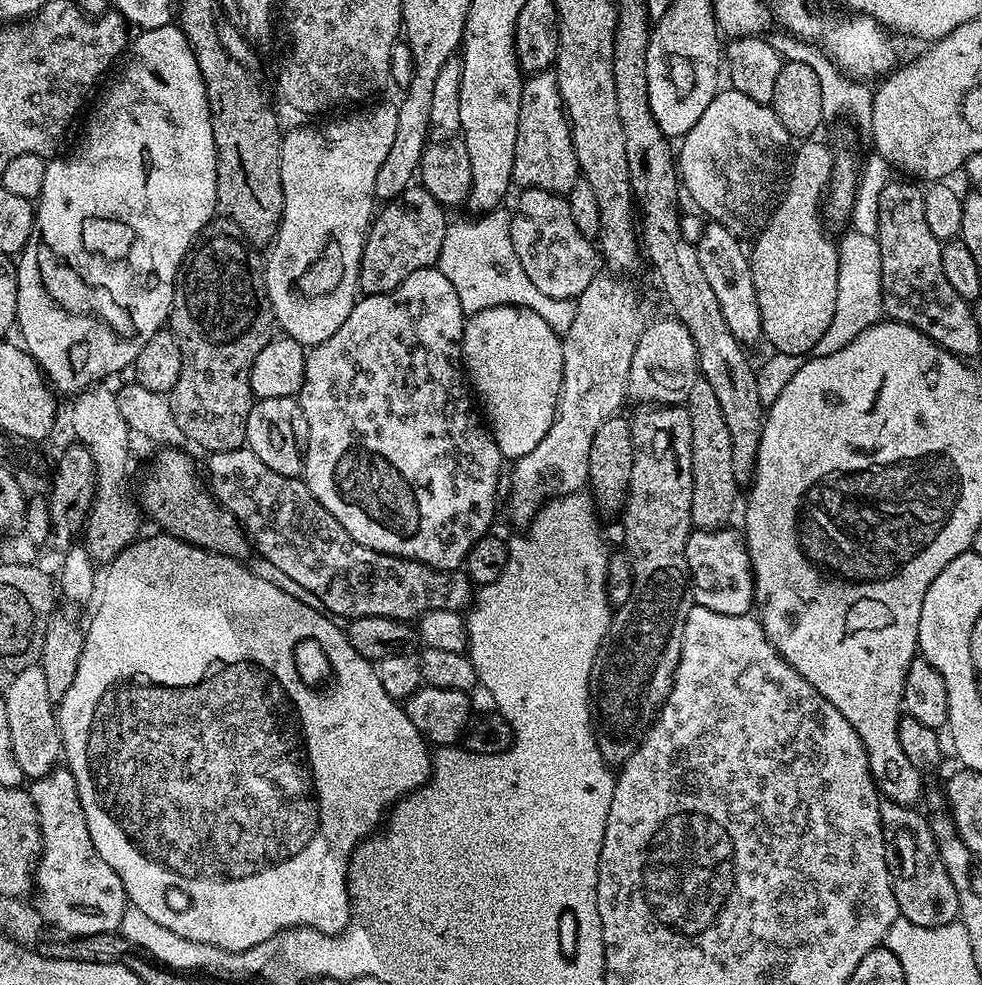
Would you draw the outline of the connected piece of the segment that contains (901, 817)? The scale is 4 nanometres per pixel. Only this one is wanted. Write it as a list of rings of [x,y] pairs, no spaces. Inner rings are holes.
[[[880,801],[884,853],[900,916],[914,922],[914,926],[927,928],[957,923],[960,907],[954,882],[950,882],[950,874],[942,866],[942,854],[938,854],[929,817],[916,811],[920,810],[907,804]]]

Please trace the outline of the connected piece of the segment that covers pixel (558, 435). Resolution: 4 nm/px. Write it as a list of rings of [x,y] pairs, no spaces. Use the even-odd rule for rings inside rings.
[[[596,275],[594,282],[576,297],[574,322],[570,322],[570,330],[562,333],[564,378],[556,417],[546,430],[546,438],[511,465],[512,497],[508,508],[521,526],[531,522],[549,498],[568,496],[587,485],[594,434],[629,399],[630,358],[634,358],[634,346],[638,346],[646,319],[635,286],[619,275],[607,275]]]

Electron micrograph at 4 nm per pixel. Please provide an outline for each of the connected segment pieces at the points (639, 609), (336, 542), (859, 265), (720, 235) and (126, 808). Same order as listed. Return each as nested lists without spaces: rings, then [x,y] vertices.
[[[644,406],[639,409],[641,412],[631,417],[632,425],[632,449],[634,450],[634,466],[630,470],[630,486],[628,496],[624,500],[622,517],[624,516],[624,544],[628,556],[632,563],[632,593],[629,600],[622,606],[615,609],[612,617],[612,627],[608,630],[608,636],[601,644],[596,661],[590,674],[590,698],[592,700],[592,719],[596,729],[596,741],[602,754],[602,758],[609,766],[623,766],[634,754],[634,750],[643,740],[645,732],[656,719],[656,714],[666,702],[666,698],[672,689],[672,679],[678,666],[678,658],[682,652],[682,638],[684,637],[684,619],[688,613],[686,603],[690,596],[690,577],[688,572],[686,550],[688,536],[694,531],[694,525],[690,518],[690,498],[692,497],[692,427],[690,426],[690,414],[688,408],[684,406]]]
[[[246,446],[229,452],[213,452],[207,459],[207,487],[220,505],[228,509],[230,514],[234,514],[236,521],[243,526],[248,533],[251,547],[255,551],[257,548],[286,579],[305,588],[313,596],[313,601],[321,600],[316,602],[322,605],[325,613],[336,618],[344,616],[343,618],[353,620],[363,616],[385,616],[391,620],[412,622],[426,612],[460,612],[471,605],[474,585],[463,571],[439,572],[437,568],[431,568],[417,560],[391,556],[354,542],[354,538],[350,538],[350,534],[346,534],[344,527],[336,521],[334,514],[330,514],[330,510],[326,510],[326,506],[322,506],[322,502],[318,502],[318,498],[310,494],[303,479],[274,474],[274,470],[270,470],[270,466],[266,466],[262,458],[258,458],[258,454],[254,454]]]
[[[854,229],[838,240],[839,274],[833,320],[811,351],[811,357],[825,357],[846,346],[864,329],[879,323],[885,315],[881,290],[881,246],[876,237]]]
[[[705,223],[704,233],[694,243],[698,262],[714,290],[714,298],[718,298],[718,306],[722,310],[722,318],[726,318],[726,326],[730,326],[730,334],[734,334],[740,344],[751,346],[764,335],[762,314],[759,313],[749,253],[732,230],[727,224]]]
[[[156,534],[156,535],[160,535],[160,536],[148,536],[148,537],[146,537],[146,536],[147,536],[147,535],[145,535],[145,536],[144,536],[144,537],[143,537],[143,538],[140,538],[140,539],[137,539],[137,541],[136,541],[136,543],[135,543],[135,544],[131,544],[131,545],[130,545],[130,546],[129,546],[129,548],[127,548],[127,549],[126,549],[126,550],[122,550],[122,551],[121,551],[121,552],[120,552],[120,553],[119,553],[119,554],[118,554],[118,555],[117,555],[117,556],[115,556],[115,557],[114,557],[114,558],[113,558],[113,560],[112,560],[112,561],[110,561],[110,563],[109,563],[109,564],[108,564],[108,565],[107,565],[107,568],[108,568],[108,573],[106,573],[106,574],[105,574],[105,576],[104,576],[104,573],[103,573],[103,576],[102,576],[102,591],[101,591],[101,592],[100,592],[100,593],[99,593],[99,596],[98,596],[98,603],[97,603],[97,604],[96,604],[96,605],[95,605],[95,608],[96,608],[96,607],[97,607],[97,608],[96,608],[96,613],[94,613],[94,614],[93,614],[93,616],[92,616],[92,621],[90,621],[90,622],[89,622],[89,624],[88,624],[88,628],[87,628],[87,624],[86,624],[86,631],[85,631],[85,632],[84,632],[84,649],[83,649],[83,650],[82,650],[82,658],[81,658],[81,659],[80,659],[80,661],[79,661],[79,662],[78,662],[78,674],[74,674],[74,686],[70,686],[70,690],[66,690],[66,694],[65,694],[65,695],[64,695],[64,697],[62,697],[62,699],[61,699],[61,700],[60,700],[60,701],[58,701],[58,719],[59,719],[59,721],[60,721],[60,743],[61,743],[61,745],[62,745],[62,756],[63,756],[63,759],[64,759],[64,760],[65,760],[65,761],[66,761],[66,767],[68,767],[68,768],[69,768],[69,770],[70,770],[70,771],[71,771],[71,772],[72,772],[72,773],[73,773],[73,774],[74,774],[74,782],[78,782],[78,798],[79,798],[79,799],[80,799],[80,801],[81,801],[81,802],[82,802],[82,810],[83,810],[83,811],[84,811],[84,813],[85,813],[85,814],[86,814],[86,826],[90,826],[90,838],[91,838],[91,839],[92,839],[92,841],[93,841],[93,842],[94,842],[94,850],[98,850],[98,854],[102,854],[102,862],[106,862],[106,866],[110,866],[110,870],[114,870],[114,874],[118,874],[118,878],[122,878],[122,886],[123,886],[123,887],[124,887],[124,889],[125,889],[125,890],[126,890],[126,894],[127,894],[127,895],[128,895],[128,898],[129,898],[129,901],[130,901],[130,904],[131,904],[131,907],[133,907],[133,908],[137,908],[137,909],[138,909],[138,910],[142,910],[142,914],[147,914],[147,916],[148,916],[148,917],[150,917],[150,919],[152,919],[152,920],[153,920],[153,922],[158,922],[158,926],[166,926],[166,930],[174,930],[174,934],[182,934],[182,938],[190,938],[190,939],[191,939],[191,940],[193,940],[193,941],[194,941],[194,942],[206,942],[206,943],[207,943],[207,944],[209,944],[209,945],[210,945],[210,946],[218,946],[218,947],[219,947],[219,948],[221,948],[221,949],[222,949],[222,950],[226,950],[226,951],[228,951],[228,952],[240,952],[240,951],[244,951],[244,950],[250,950],[250,948],[251,948],[251,947],[252,947],[252,946],[258,946],[258,945],[259,945],[259,944],[261,944],[261,943],[262,943],[262,942],[266,942],[266,940],[267,940],[267,939],[268,939],[268,938],[270,938],[270,937],[271,937],[271,936],[272,936],[272,935],[276,935],[276,934],[278,934],[278,933],[279,933],[279,932],[280,932],[280,931],[284,931],[284,930],[286,930],[286,929],[287,929],[287,928],[313,928],[313,929],[314,929],[314,930],[318,930],[318,931],[319,931],[319,932],[324,932],[324,933],[326,933],[326,934],[327,934],[327,936],[334,936],[334,935],[336,935],[336,933],[338,933],[338,932],[342,932],[342,931],[344,931],[344,928],[345,928],[345,926],[346,926],[346,925],[348,925],[348,917],[349,917],[349,915],[350,915],[350,901],[349,901],[349,899],[348,899],[348,864],[349,864],[349,863],[350,863],[350,861],[352,861],[352,852],[353,852],[353,850],[354,850],[354,849],[356,849],[356,848],[357,848],[357,846],[358,846],[358,845],[359,845],[359,844],[360,844],[360,841],[362,841],[362,840],[366,840],[366,839],[368,839],[368,837],[369,837],[369,836],[371,836],[371,835],[373,835],[373,833],[375,833],[375,832],[376,832],[376,831],[377,831],[377,829],[379,829],[379,828],[380,828],[380,827],[381,827],[381,824],[382,824],[382,821],[383,821],[383,820],[384,820],[384,819],[385,819],[385,816],[386,816],[386,813],[387,813],[387,812],[388,812],[388,811],[389,811],[389,809],[391,809],[391,807],[392,807],[392,805],[393,805],[393,804],[395,804],[395,803],[396,803],[396,801],[397,801],[397,800],[399,800],[399,799],[401,799],[401,798],[403,798],[403,797],[405,797],[405,796],[407,796],[407,795],[408,795],[408,793],[409,793],[409,792],[414,792],[414,791],[416,791],[416,789],[417,789],[417,788],[420,788],[420,787],[422,787],[422,785],[423,785],[423,784],[425,784],[425,783],[426,783],[426,782],[427,782],[427,780],[428,780],[428,777],[429,777],[429,776],[431,776],[431,775],[432,775],[432,758],[433,758],[433,753],[432,753],[432,752],[431,752],[431,751],[430,751],[430,745],[429,745],[429,743],[428,743],[428,741],[427,741],[427,740],[425,740],[425,739],[424,739],[424,737],[423,737],[423,736],[421,736],[421,734],[420,734],[420,732],[419,732],[419,730],[417,730],[417,728],[416,728],[416,727],[415,727],[415,726],[414,726],[414,722],[410,722],[410,718],[406,718],[406,714],[405,714],[405,713],[404,713],[404,710],[403,710],[403,707],[401,707],[401,705],[400,705],[400,704],[399,704],[399,703],[397,703],[397,701],[395,701],[395,700],[392,700],[392,699],[391,699],[391,698],[390,698],[390,694],[386,694],[386,690],[382,690],[382,682],[378,682],[378,674],[377,674],[377,673],[376,673],[376,670],[375,670],[375,667],[374,667],[374,664],[373,664],[373,661],[370,661],[370,660],[367,660],[367,659],[366,659],[366,658],[362,658],[362,654],[358,654],[358,650],[354,650],[354,646],[350,646],[350,642],[349,642],[349,641],[348,641],[348,637],[347,637],[347,635],[346,635],[346,632],[345,632],[345,629],[344,629],[344,628],[343,628],[343,627],[341,627],[341,625],[340,625],[340,628],[339,628],[339,626],[338,626],[338,625],[336,625],[336,624],[339,624],[339,623],[337,623],[337,621],[336,621],[336,620],[335,620],[335,619],[332,619],[332,618],[329,618],[329,617],[328,617],[328,616],[327,616],[327,615],[325,615],[325,613],[324,613],[324,612],[323,612],[323,611],[321,611],[321,609],[320,609],[320,608],[319,608],[319,607],[316,607],[316,606],[313,606],[313,605],[312,605],[312,604],[311,604],[311,603],[308,603],[308,604],[309,604],[309,605],[308,605],[308,604],[303,604],[303,602],[302,602],[302,601],[300,601],[300,600],[299,600],[299,598],[298,598],[298,597],[296,597],[296,596],[291,596],[291,594],[290,594],[290,593],[288,593],[288,592],[287,592],[287,590],[286,590],[286,589],[284,589],[284,588],[279,588],[279,586],[278,586],[278,585],[276,585],[276,584],[275,584],[275,582],[274,582],[274,581],[272,581],[272,580],[267,580],[267,578],[266,578],[266,577],[264,577],[264,576],[259,576],[259,574],[258,574],[258,573],[256,573],[256,572],[251,572],[251,570],[250,570],[250,569],[248,569],[248,568],[247,568],[247,566],[246,566],[246,565],[247,565],[247,563],[244,563],[244,562],[241,562],[241,561],[238,561],[238,560],[235,560],[235,559],[234,559],[234,557],[232,557],[232,556],[220,556],[220,555],[218,555],[218,554],[217,554],[217,552],[208,552],[208,551],[206,551],[206,549],[205,549],[205,548],[199,548],[199,547],[198,547],[198,546],[194,546],[194,545],[193,545],[193,544],[188,544],[188,543],[186,543],[186,542],[185,542],[185,541],[184,541],[184,540],[180,540],[180,539],[179,539],[179,538],[178,538],[178,537],[177,537],[177,536],[170,536],[170,535],[167,535],[167,534]]]

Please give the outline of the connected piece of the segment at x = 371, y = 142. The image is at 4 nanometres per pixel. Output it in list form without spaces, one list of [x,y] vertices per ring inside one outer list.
[[[384,102],[344,116],[322,126],[306,124],[283,135],[280,141],[280,177],[284,213],[280,229],[270,245],[272,253],[264,264],[264,285],[272,303],[272,314],[279,331],[305,346],[326,342],[356,305],[360,286],[360,259],[374,219],[378,199],[375,178],[398,130],[397,103]]]

